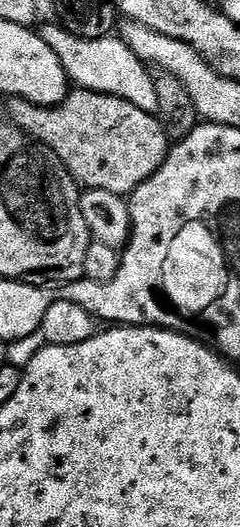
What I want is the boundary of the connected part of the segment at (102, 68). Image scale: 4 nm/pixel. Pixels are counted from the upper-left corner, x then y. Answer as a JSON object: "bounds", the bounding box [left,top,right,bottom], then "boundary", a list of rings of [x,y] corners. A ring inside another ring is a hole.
{"bounds":[39,23,159,114],"boundary":[[[57,23],[42,25],[39,32],[47,45],[55,51],[74,86],[91,89],[94,93],[106,93],[119,99],[127,99],[135,103],[135,107],[143,107],[143,111],[156,114],[159,95],[155,95],[154,74],[150,72],[145,62],[137,58],[135,51],[127,47],[127,43],[121,40],[120,36],[110,35],[87,41]]]}

